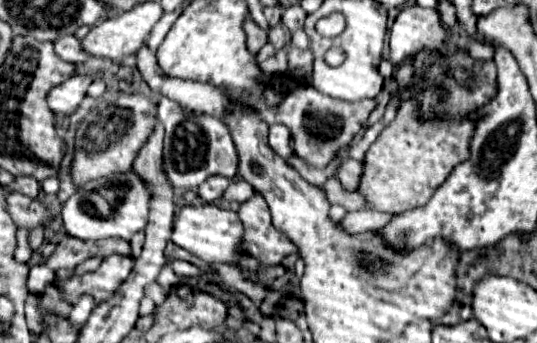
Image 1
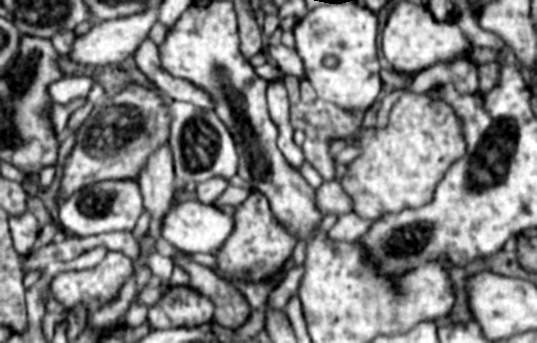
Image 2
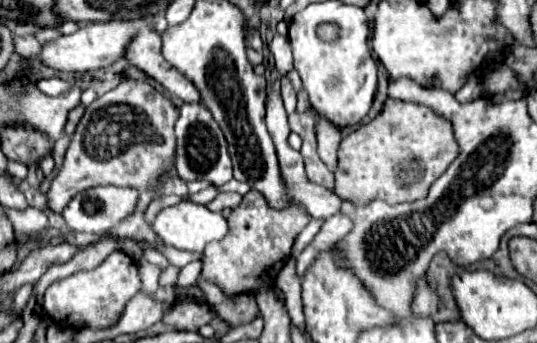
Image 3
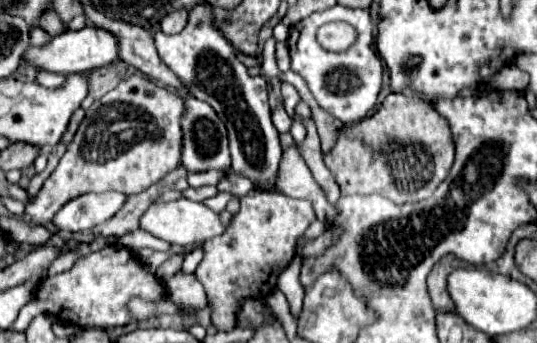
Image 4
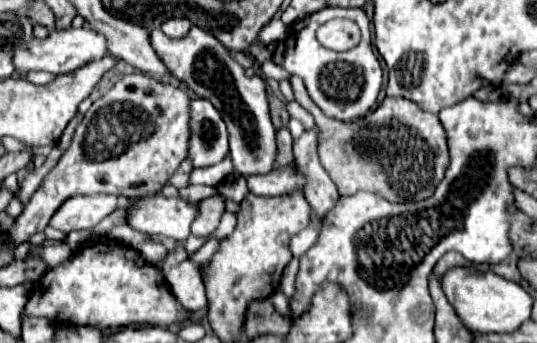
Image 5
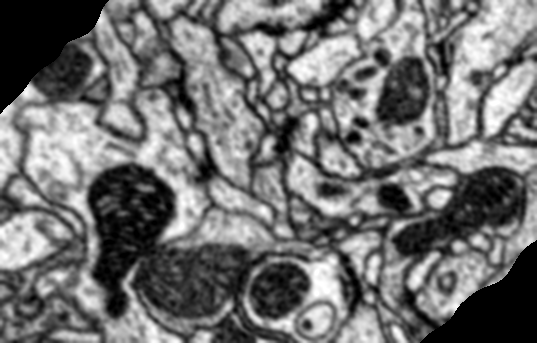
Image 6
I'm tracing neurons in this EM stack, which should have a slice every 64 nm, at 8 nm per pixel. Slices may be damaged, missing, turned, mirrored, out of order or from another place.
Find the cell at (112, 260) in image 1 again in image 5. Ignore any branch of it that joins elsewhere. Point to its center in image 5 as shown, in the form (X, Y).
(106, 286)

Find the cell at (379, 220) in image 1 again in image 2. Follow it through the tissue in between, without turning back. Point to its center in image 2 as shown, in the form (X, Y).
(350, 226)

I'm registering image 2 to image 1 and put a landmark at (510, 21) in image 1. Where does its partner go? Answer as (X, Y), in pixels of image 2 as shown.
(504, 19)

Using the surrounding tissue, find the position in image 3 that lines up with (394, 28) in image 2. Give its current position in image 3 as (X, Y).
(389, 26)

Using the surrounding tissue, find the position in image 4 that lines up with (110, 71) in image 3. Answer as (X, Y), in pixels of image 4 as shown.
(113, 71)

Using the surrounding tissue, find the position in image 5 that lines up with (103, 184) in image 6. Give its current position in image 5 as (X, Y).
(387, 285)

